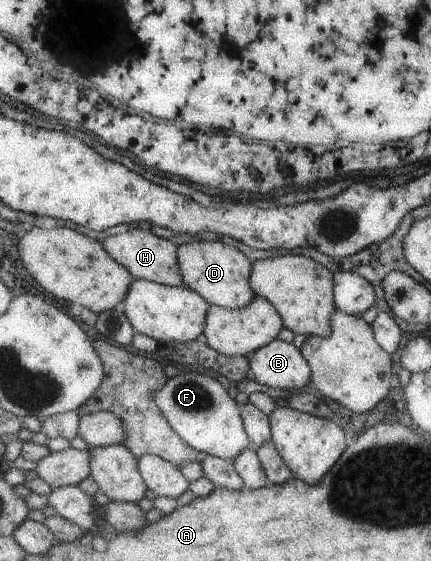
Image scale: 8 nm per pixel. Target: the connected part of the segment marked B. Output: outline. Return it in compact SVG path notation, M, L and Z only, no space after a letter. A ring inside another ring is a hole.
M273 339L250 353L252 379L277 389L301 389L310 379L309 364L292 342Z

